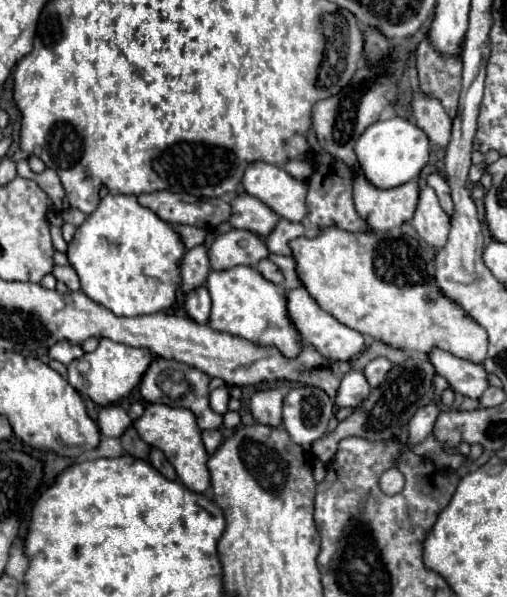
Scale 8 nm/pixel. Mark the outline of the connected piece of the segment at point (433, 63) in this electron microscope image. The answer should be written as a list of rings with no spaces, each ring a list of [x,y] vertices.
[[[424,39],[416,51],[420,89],[426,95],[434,95],[436,99],[440,99],[450,117],[458,113],[463,69],[461,57],[438,55],[428,39]]]

